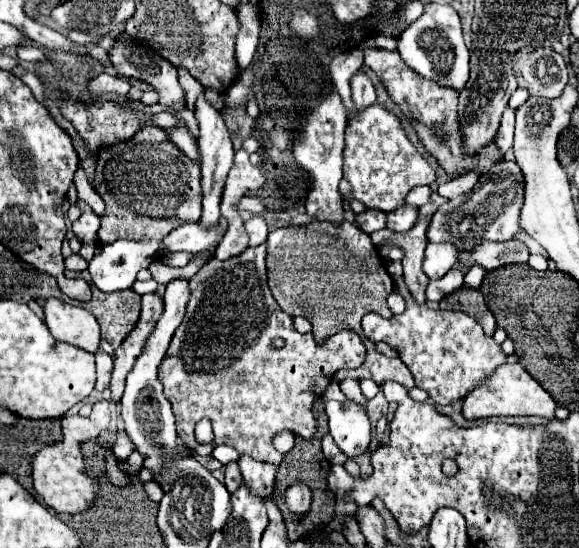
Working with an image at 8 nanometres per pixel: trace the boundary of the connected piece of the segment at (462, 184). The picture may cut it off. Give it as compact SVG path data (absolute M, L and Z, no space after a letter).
M478 172L464 174L456 179L440 185L437 189L437 193L447 199L465 195L468 190L474 188L474 185L476 185L479 178L480 174Z

